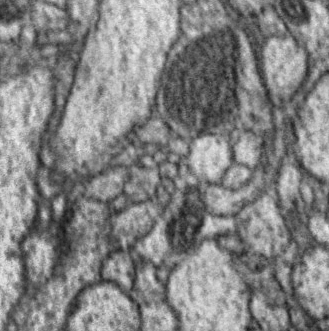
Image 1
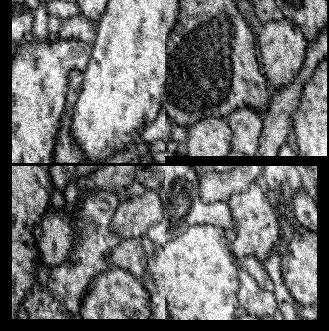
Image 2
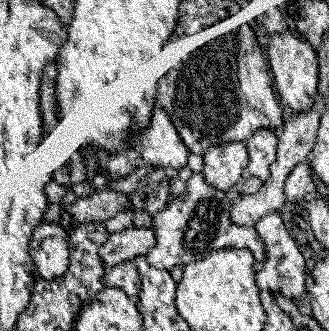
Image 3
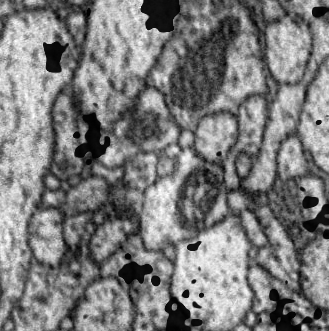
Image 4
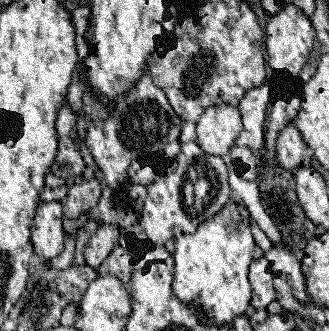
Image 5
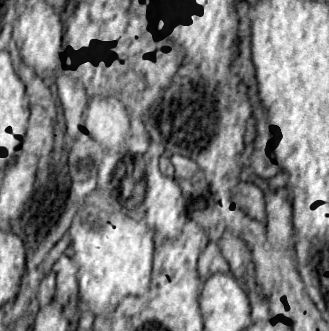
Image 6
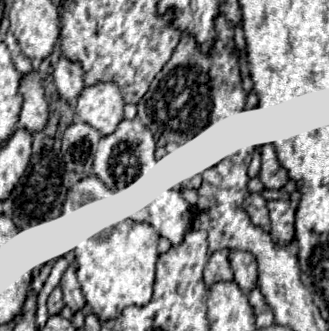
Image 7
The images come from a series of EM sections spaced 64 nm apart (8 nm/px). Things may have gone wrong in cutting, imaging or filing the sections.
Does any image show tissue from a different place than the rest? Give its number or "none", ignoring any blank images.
none

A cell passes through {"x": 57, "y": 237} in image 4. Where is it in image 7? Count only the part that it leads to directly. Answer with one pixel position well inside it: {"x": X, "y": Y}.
{"x": 281, "y": 218}

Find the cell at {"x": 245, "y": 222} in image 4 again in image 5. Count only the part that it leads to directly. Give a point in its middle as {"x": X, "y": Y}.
{"x": 260, "y": 237}

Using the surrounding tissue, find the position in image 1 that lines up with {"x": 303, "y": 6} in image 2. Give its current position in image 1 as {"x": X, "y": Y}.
{"x": 305, "y": 16}

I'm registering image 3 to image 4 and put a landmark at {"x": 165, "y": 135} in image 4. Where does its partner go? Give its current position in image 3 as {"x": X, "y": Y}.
{"x": 176, "y": 153}

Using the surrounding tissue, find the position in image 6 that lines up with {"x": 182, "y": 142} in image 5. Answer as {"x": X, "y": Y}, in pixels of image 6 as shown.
{"x": 146, "y": 142}

